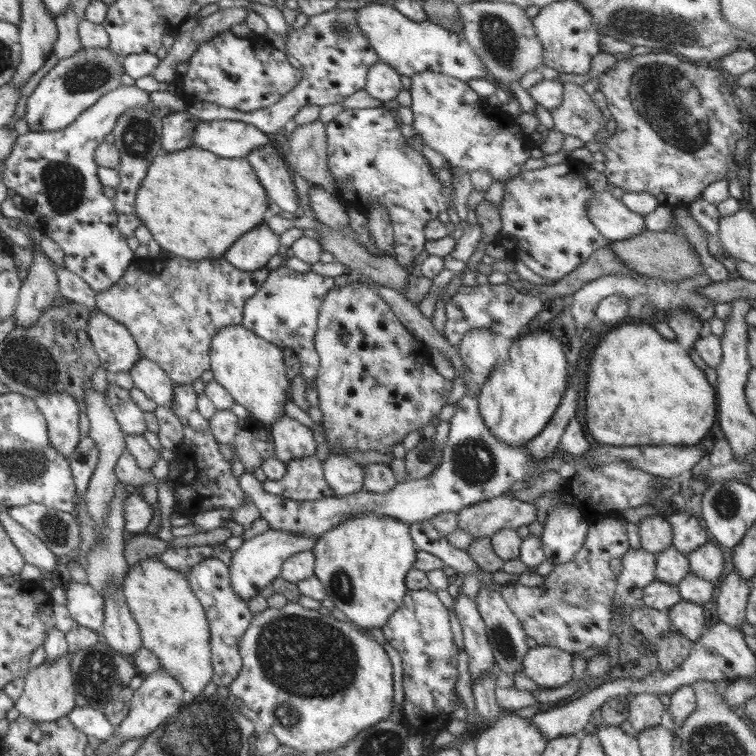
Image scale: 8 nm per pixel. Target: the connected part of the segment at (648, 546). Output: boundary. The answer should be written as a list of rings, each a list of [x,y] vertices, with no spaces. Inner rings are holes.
[[[660,515],[646,517],[638,524],[641,548],[655,555],[673,547],[673,530],[666,518]]]

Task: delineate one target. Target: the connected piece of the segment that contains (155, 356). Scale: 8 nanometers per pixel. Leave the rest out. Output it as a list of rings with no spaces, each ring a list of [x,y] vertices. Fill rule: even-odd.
[[[162,255],[156,258],[149,256],[135,258],[120,280],[108,290],[95,293],[95,299],[100,311],[126,326],[136,341],[142,357],[157,362],[174,384],[192,384],[197,378],[201,378],[206,370],[211,370],[209,355],[211,338],[223,326],[241,324],[243,306],[258,292],[269,270],[265,266],[252,272],[238,270],[223,256],[200,260],[176,256],[172,260],[168,258],[170,257]]]

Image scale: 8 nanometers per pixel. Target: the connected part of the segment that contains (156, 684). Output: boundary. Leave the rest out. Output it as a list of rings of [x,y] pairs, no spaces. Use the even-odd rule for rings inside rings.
[[[164,669],[155,670],[152,674],[144,675],[141,686],[133,692],[129,714],[116,726],[114,735],[123,741],[132,738],[146,738],[154,732],[169,716],[175,715],[183,705],[185,690],[180,683]]]

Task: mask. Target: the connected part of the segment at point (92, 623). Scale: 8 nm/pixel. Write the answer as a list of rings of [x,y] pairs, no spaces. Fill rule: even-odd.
[[[76,581],[62,583],[67,604],[73,620],[82,626],[101,632],[104,620],[103,596],[90,584]]]

